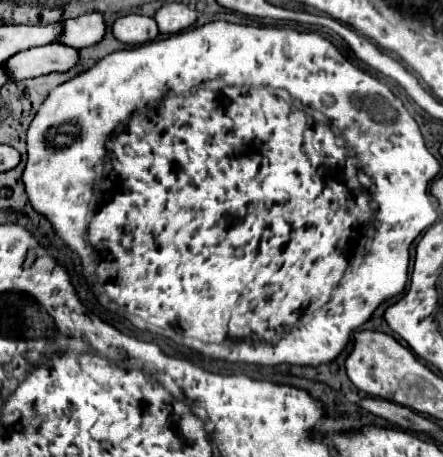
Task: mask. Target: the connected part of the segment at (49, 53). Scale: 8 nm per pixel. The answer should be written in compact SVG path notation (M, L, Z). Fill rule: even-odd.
M54 42L18 52L16 56L8 58L2 64L2 68L6 76L12 82L16 82L16 80L44 76L50 72L66 72L76 64L76 60L78 60L78 50Z

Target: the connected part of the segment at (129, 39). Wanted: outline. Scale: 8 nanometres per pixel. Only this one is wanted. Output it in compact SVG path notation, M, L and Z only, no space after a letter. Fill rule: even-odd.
M128 14L112 24L112 34L124 44L146 44L158 36L158 26L150 16Z

